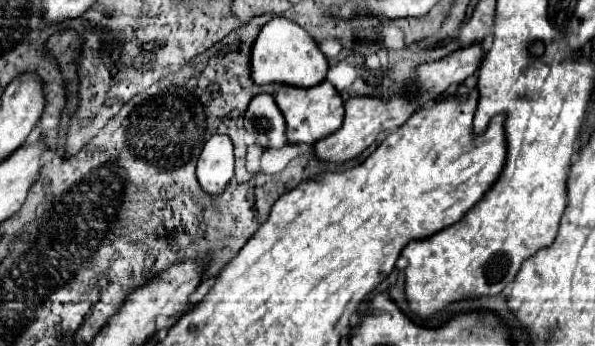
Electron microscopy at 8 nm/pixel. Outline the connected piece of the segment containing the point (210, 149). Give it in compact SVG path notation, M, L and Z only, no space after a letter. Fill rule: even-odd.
M213 134L197 160L197 180L209 194L221 194L233 176L233 142L223 134Z

